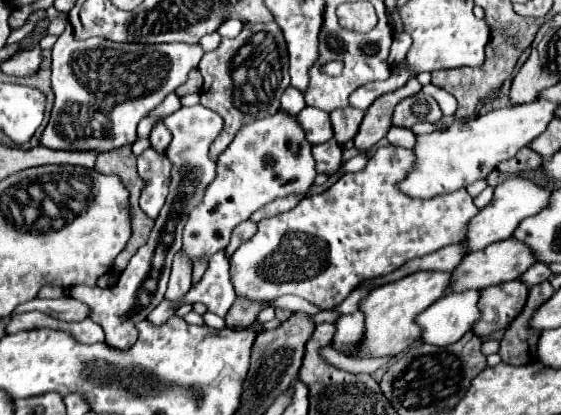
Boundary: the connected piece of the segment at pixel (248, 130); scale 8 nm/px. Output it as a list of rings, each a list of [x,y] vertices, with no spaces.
[[[275,113],[273,117],[245,125],[219,155],[217,175],[209,183],[201,205],[191,209],[183,227],[181,251],[189,257],[191,265],[199,259],[209,259],[213,253],[227,247],[231,231],[239,223],[247,221],[253,211],[291,193],[307,195],[315,175],[317,171],[311,155],[311,143],[307,143],[305,131],[299,127],[295,117]]]

